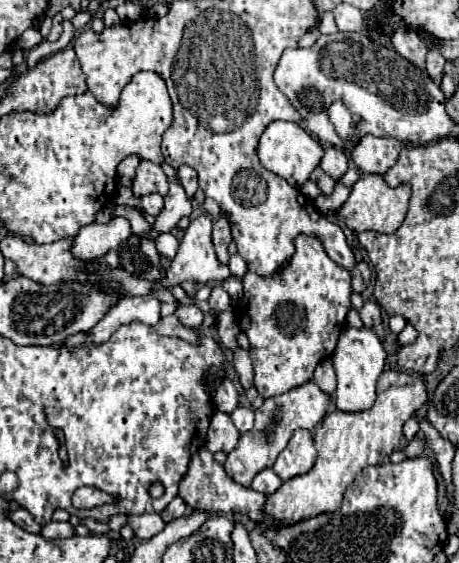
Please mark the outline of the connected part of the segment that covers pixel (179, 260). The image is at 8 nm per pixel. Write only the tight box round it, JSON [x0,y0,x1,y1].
[167,214,231,284]

